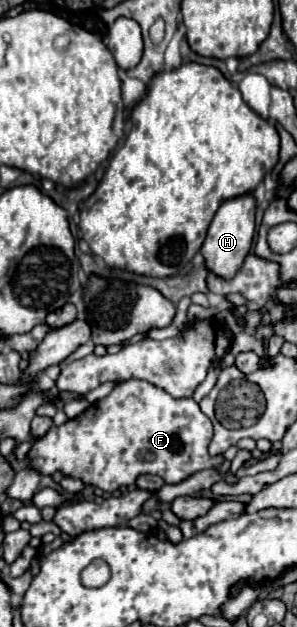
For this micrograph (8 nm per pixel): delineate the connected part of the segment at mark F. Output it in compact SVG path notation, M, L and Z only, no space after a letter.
M127 381L75 419L61 427L53 425L37 439L29 451L27 469L39 475L61 471L65 477L81 479L109 493L135 485L137 477L147 473L159 475L167 483L179 483L201 469L223 463L223 457L209 455L211 437L213 425L193 399L177 401L147 381Z

